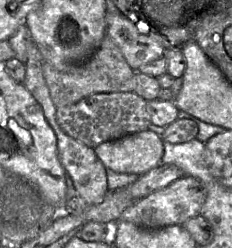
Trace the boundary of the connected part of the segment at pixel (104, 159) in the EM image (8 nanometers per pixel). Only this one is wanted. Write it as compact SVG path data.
M146 130L101 143L94 151L106 169L143 175L160 165L164 146L161 136Z

